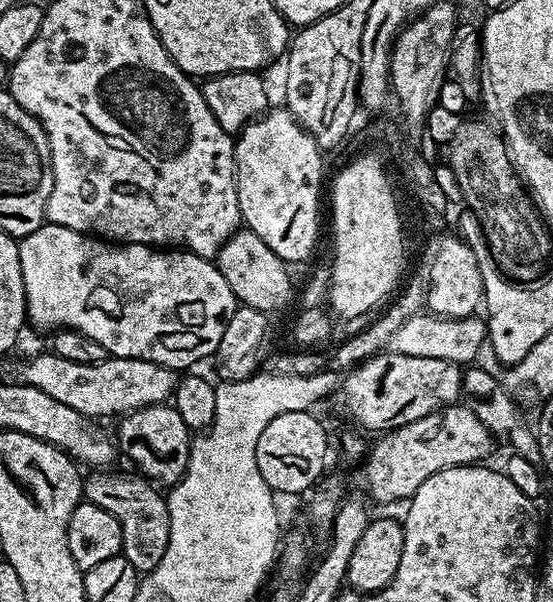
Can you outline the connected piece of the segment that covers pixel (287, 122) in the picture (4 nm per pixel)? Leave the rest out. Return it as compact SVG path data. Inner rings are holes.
M284 106L270 107L241 132L233 146L239 210L244 227L254 232L271 250L286 262L305 260L317 244L317 211L321 208L321 156L323 149L311 134Z

